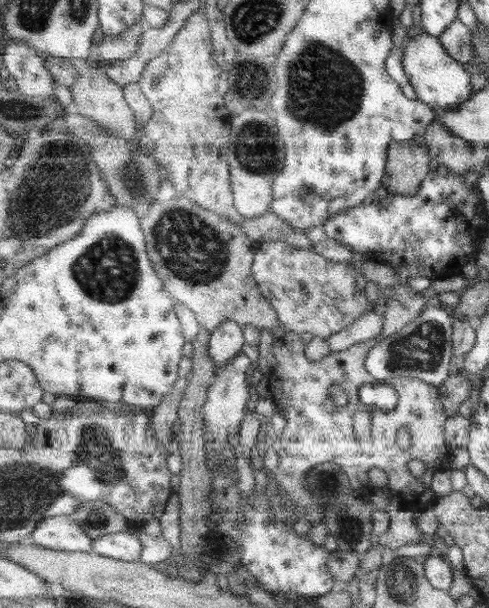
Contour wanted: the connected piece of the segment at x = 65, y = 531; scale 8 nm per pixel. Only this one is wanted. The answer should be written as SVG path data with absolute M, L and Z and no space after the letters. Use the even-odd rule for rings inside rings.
M69 516L44 518L33 531L31 542L60 551L92 552L94 549L94 540Z

